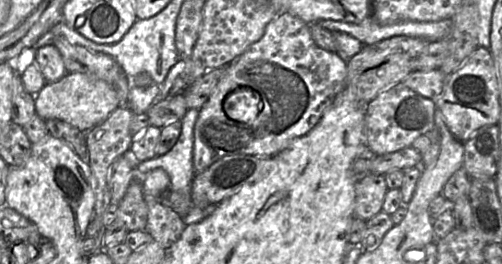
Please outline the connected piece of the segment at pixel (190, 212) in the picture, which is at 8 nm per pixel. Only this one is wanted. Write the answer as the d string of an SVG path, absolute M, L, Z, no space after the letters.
M188 109L184 117L181 119L181 134L170 151L161 156L145 160L137 164L136 171L139 176L144 176L148 172L156 168L162 168L170 177L170 190L174 192L171 196L172 209L182 218L186 226L198 223L204 220L207 214L216 206L207 206L204 208L194 206L190 196L191 183L194 178L193 168L193 143L194 143L194 125L197 120L199 110Z

